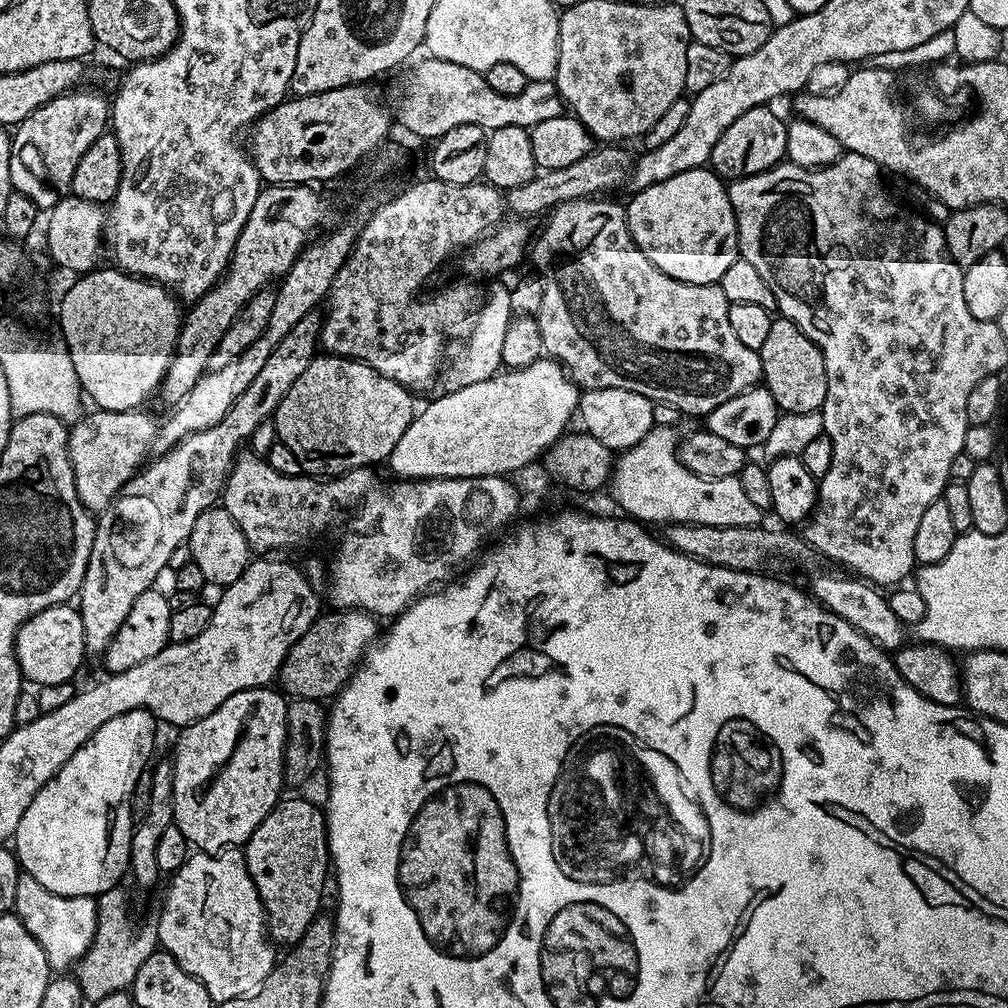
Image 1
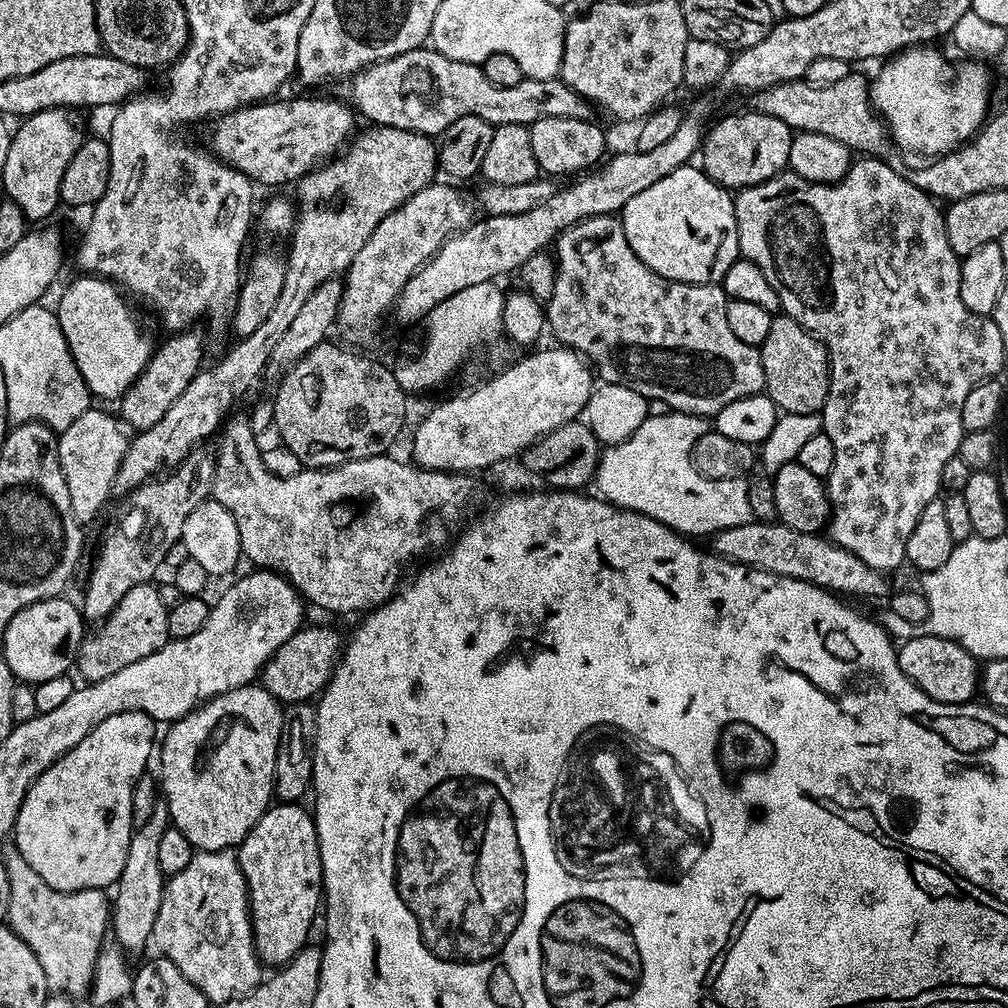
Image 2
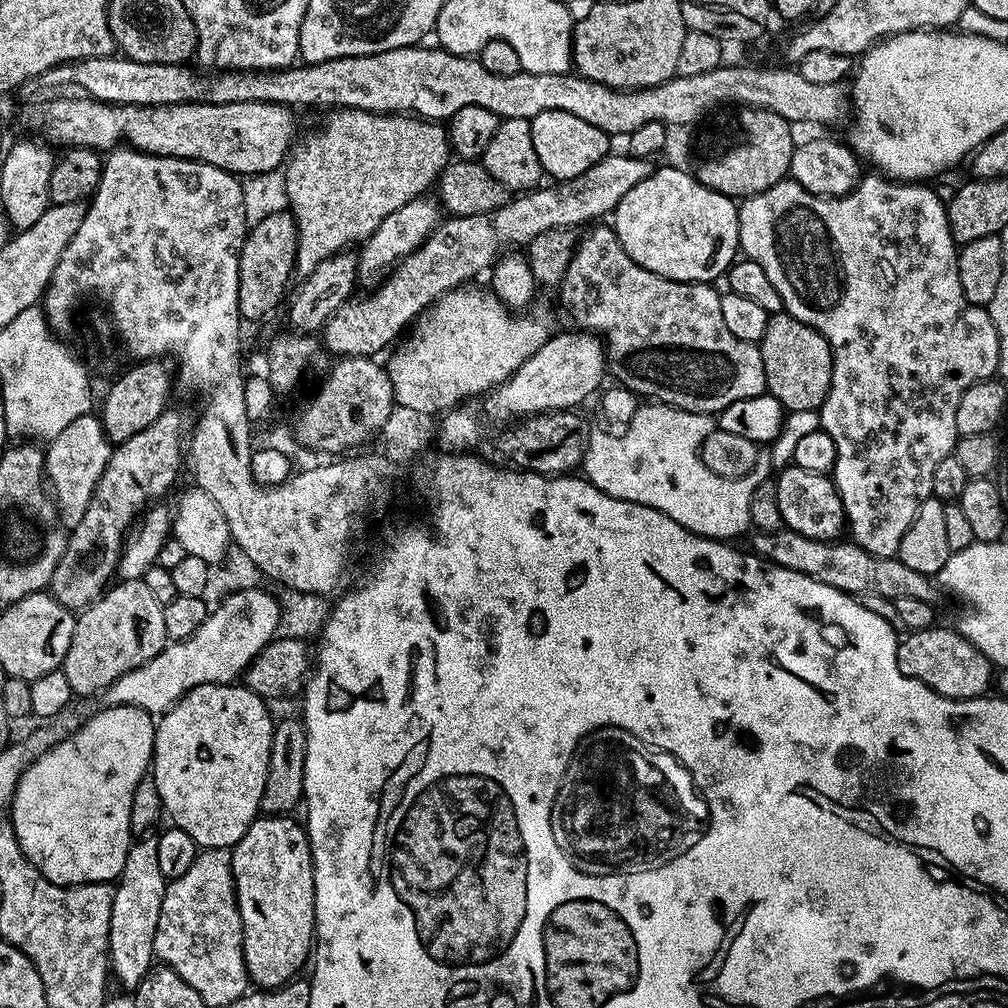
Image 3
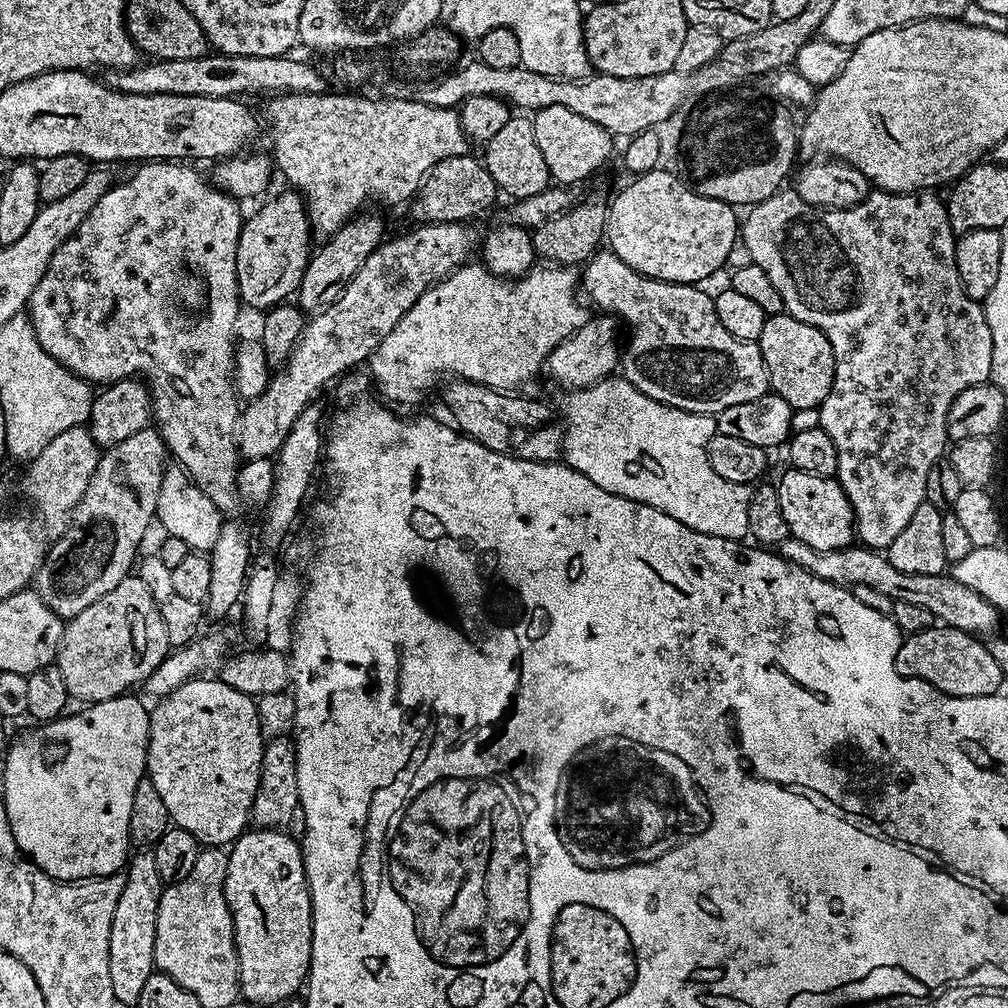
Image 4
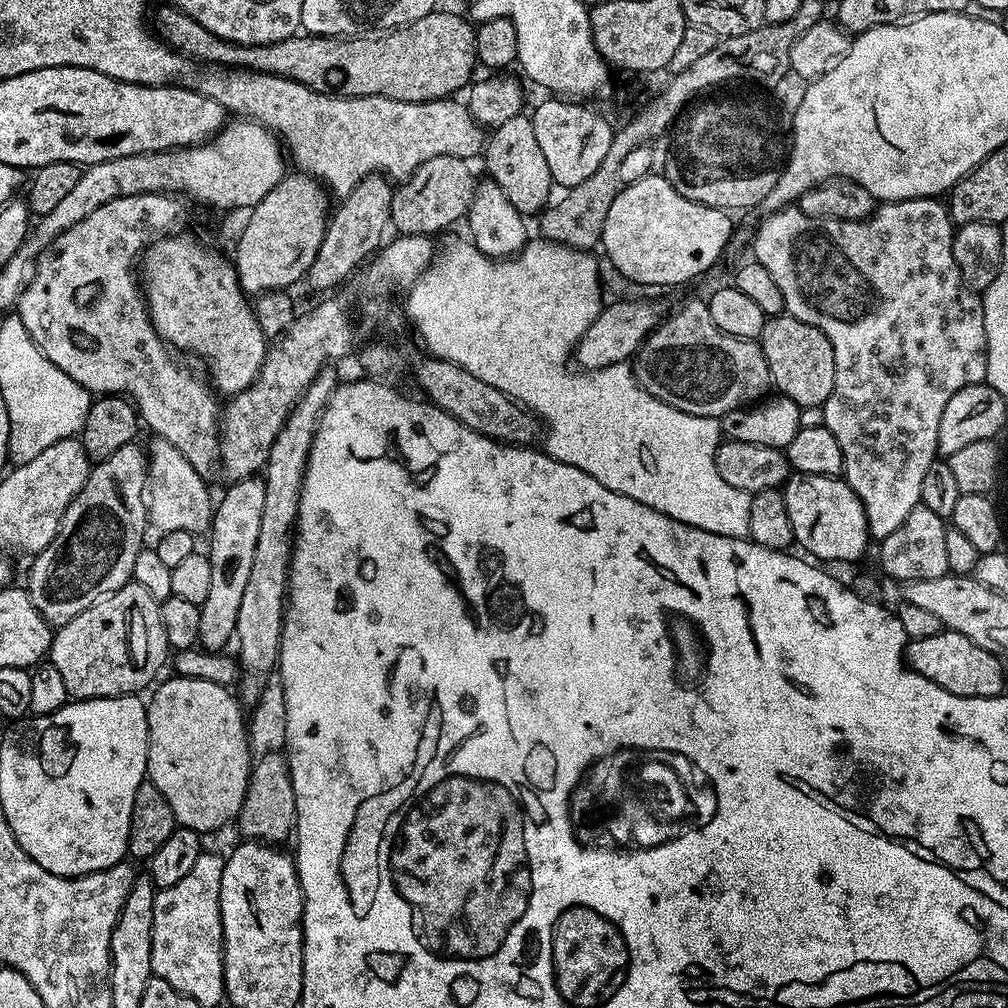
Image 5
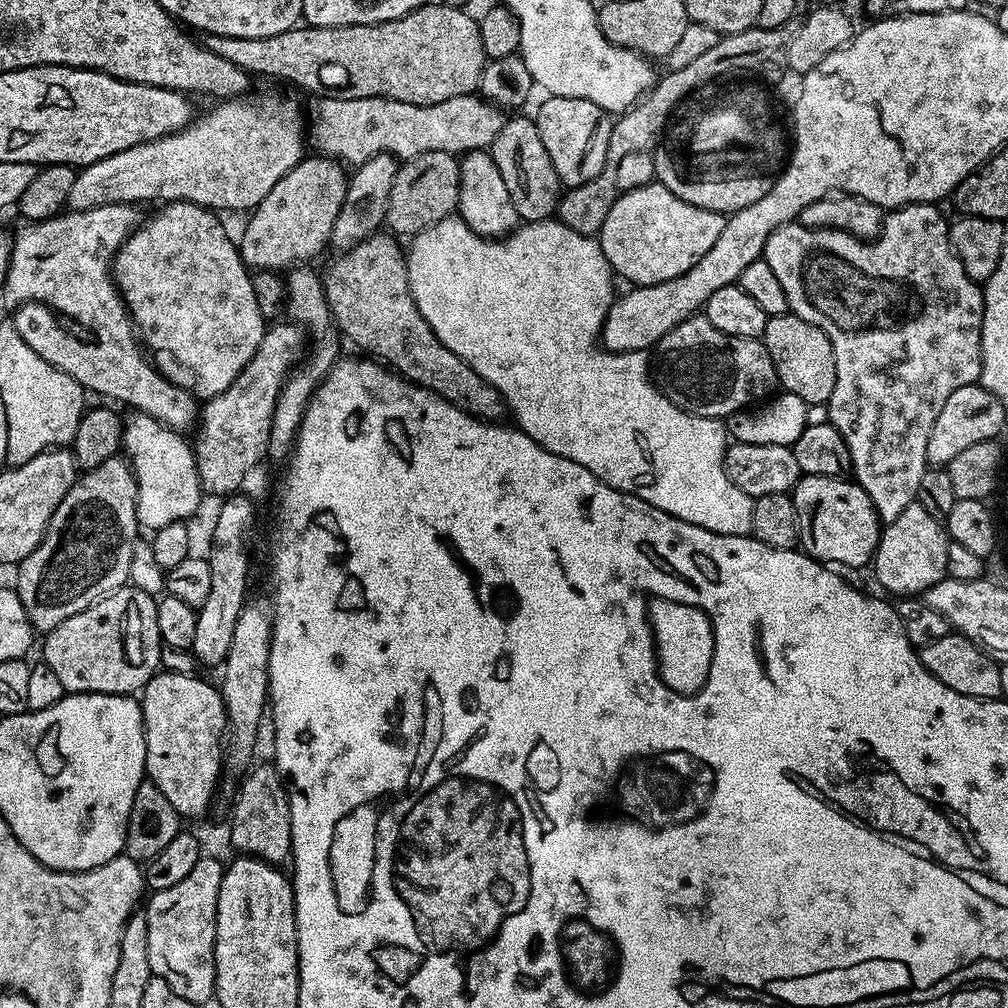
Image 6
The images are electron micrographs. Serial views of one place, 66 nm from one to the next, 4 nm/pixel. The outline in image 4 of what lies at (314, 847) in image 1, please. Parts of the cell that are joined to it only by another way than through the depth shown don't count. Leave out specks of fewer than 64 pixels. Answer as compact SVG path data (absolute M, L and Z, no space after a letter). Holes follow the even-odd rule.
M279 828L245 830L228 852L224 897L232 915L240 994L252 1004L283 1005L305 987L312 961L312 899L304 869L301 841Z

